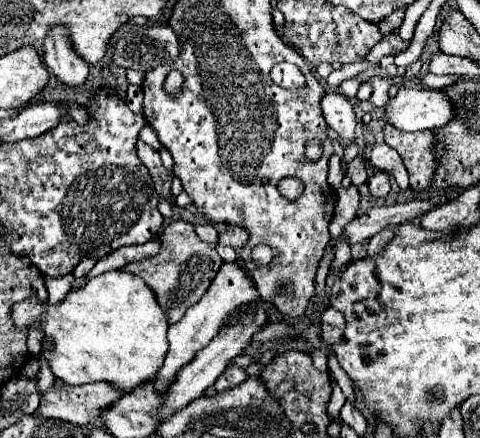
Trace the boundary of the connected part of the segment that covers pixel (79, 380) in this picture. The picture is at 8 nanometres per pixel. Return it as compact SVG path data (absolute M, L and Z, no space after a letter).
M111 270L101 276L91 278L81 290L69 292L59 304L39 302L37 298L15 304L13 310L15 324L19 328L29 328L37 322L47 336L55 340L55 350L47 354L53 374L71 386L81 386L89 382L107 382L115 390L133 390L141 382L153 380L157 370L163 366L167 354L167 314L159 308L153 290L137 276L125 270Z

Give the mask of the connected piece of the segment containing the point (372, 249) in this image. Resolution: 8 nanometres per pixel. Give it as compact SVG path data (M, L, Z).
M383 230L379 234L375 234L371 240L369 240L369 246L367 246L367 258L373 258L377 256L385 246L387 242L393 238L393 232L391 230Z

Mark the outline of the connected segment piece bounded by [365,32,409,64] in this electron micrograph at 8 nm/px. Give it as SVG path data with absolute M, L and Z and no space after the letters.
M391 32L391 34L385 34L385 36L381 38L381 42L377 42L377 44L371 48L371 52L365 56L365 60L371 62L371 64L379 64L379 60L381 60L383 56L387 56L387 54L393 54L393 56L395 56L397 52L407 50L407 46L409 46L409 44L403 42L397 32Z

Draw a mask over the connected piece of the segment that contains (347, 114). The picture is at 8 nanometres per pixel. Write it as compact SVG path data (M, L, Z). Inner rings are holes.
M325 92L321 98L321 112L329 128L333 128L345 142L355 140L355 112L343 94Z

